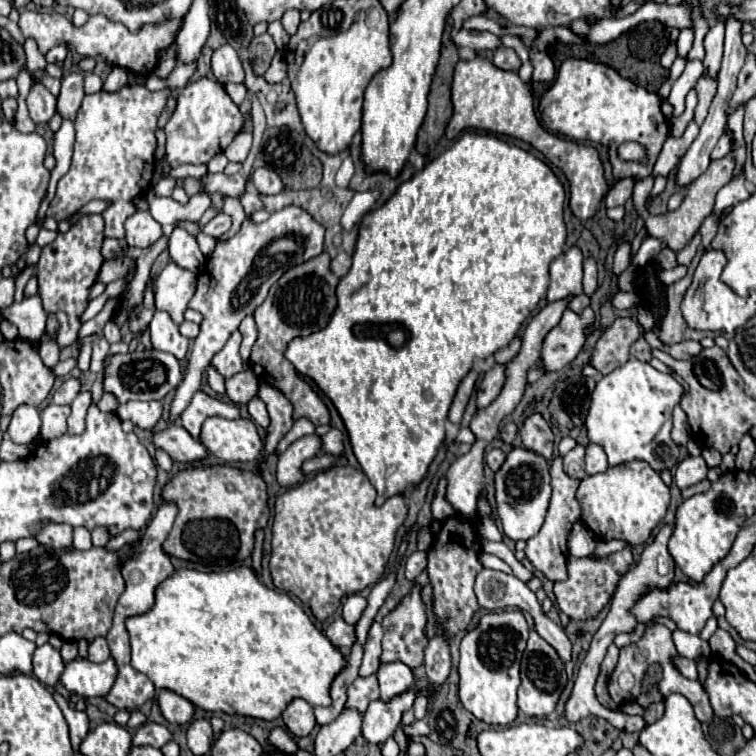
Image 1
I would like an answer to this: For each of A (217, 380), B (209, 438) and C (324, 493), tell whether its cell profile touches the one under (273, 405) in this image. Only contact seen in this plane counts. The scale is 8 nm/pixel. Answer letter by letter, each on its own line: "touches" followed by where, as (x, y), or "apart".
A: apart
B: touches (263, 446)
C: apart

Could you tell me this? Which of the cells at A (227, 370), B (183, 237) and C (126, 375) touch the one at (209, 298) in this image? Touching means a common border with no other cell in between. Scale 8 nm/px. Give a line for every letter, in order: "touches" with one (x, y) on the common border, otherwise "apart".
A: touches (222, 347)
B: touches (203, 268)
C: touches (182, 378)

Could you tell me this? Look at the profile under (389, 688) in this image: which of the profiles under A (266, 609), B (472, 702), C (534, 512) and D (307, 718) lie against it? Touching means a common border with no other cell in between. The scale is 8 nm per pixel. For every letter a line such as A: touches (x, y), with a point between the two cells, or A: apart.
A: apart
B: apart
C: apart
D: apart

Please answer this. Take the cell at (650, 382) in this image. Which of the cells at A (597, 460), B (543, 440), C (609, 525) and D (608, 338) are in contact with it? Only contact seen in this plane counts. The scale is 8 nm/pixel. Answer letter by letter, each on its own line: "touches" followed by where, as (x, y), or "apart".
A: touches (602, 449)
B: apart
C: touches (638, 459)
D: touches (617, 367)

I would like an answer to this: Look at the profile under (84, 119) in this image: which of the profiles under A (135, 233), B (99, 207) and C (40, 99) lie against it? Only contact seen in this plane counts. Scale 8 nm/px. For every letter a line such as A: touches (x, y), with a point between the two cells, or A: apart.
A: touches (124, 223)
B: touches (94, 199)
C: apart

